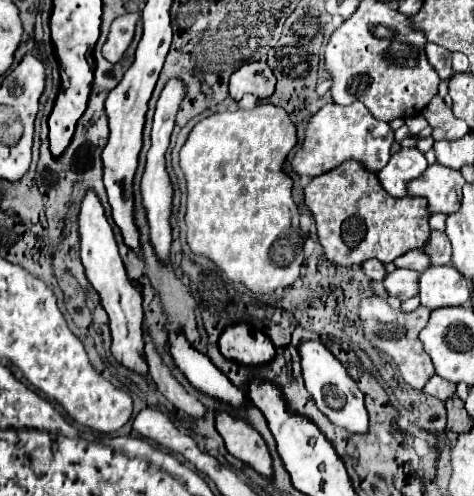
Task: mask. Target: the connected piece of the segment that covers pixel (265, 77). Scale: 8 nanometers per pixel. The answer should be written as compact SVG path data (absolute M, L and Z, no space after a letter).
M252 62L244 64L230 76L228 92L234 100L240 100L242 96L256 92L256 96L262 100L274 92L274 84L276 76L272 74L272 70L264 62Z

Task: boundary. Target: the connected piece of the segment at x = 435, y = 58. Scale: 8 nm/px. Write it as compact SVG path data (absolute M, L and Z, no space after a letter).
M428 42L426 44L426 58L428 58L428 62L432 64L432 68L438 72L438 76L442 80L448 80L452 76L452 60L450 60L450 52L448 50Z

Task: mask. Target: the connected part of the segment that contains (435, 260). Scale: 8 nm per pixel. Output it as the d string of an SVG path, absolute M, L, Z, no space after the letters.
M432 230L424 248L420 248L430 258L430 264L448 264L448 236L440 230Z

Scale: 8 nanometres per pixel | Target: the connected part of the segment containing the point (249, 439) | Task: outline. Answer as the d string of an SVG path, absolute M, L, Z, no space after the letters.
M216 414L216 428L218 428L220 436L222 436L224 442L226 442L226 450L228 450L232 456L236 456L236 458L240 458L242 462L246 462L246 464L248 464L254 472L258 472L260 476L272 480L274 472L272 472L270 452L268 452L268 448L266 448L266 442L262 440L262 436L260 436L252 426L248 426L248 424L246 424L244 420L240 420L240 418L232 418L230 414Z

